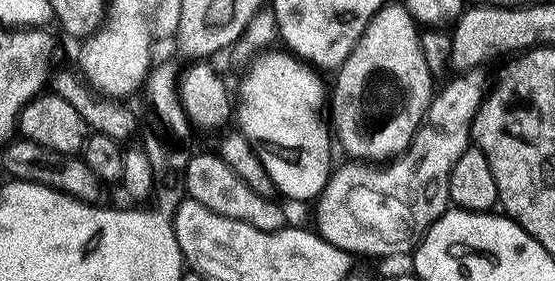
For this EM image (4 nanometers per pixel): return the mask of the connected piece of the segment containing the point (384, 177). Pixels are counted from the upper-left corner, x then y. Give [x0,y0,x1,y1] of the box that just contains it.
[317,68,489,258]

